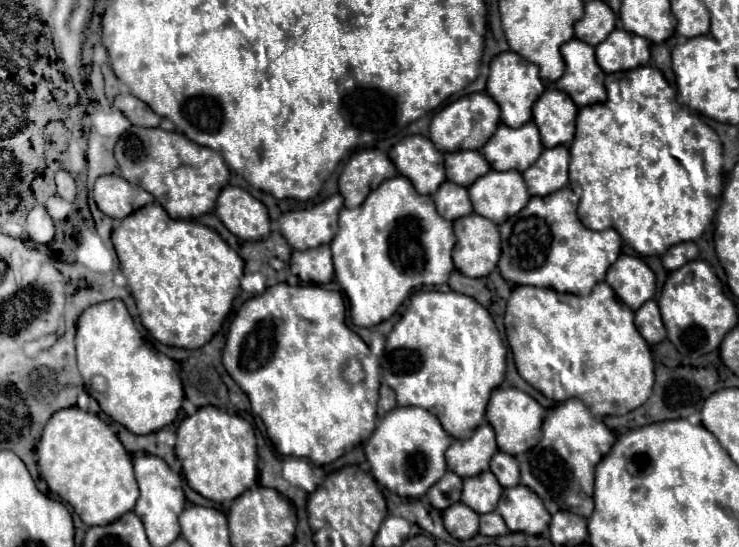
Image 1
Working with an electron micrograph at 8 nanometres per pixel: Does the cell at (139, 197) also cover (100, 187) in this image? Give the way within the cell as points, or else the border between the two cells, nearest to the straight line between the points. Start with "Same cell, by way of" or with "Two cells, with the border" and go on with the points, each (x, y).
Same cell, by way of (119, 193)

